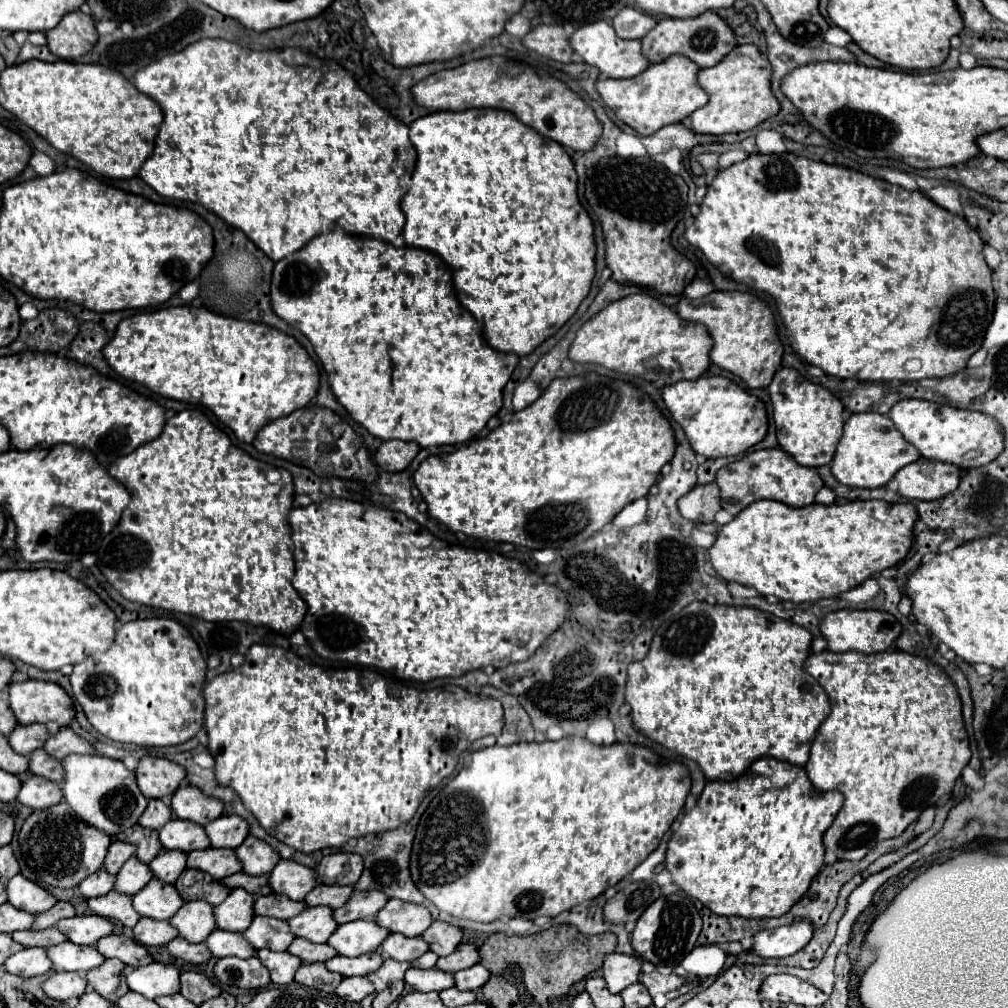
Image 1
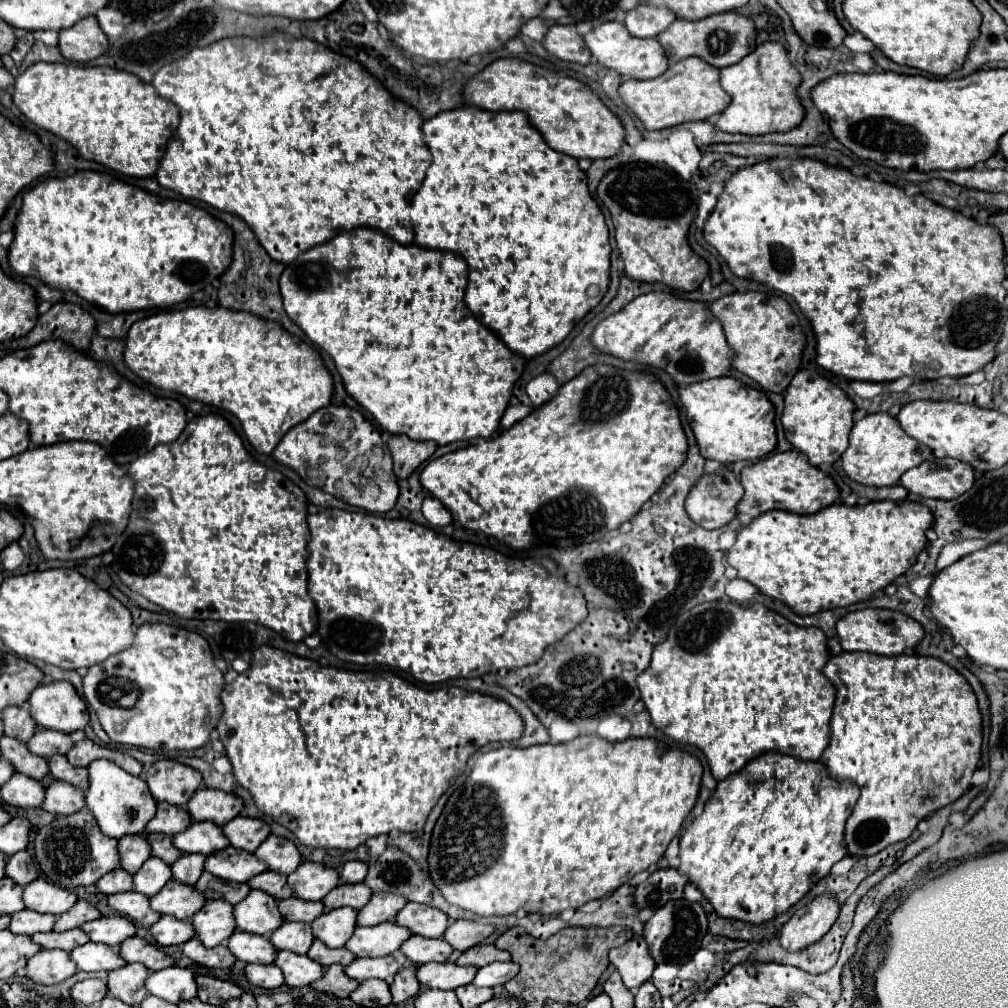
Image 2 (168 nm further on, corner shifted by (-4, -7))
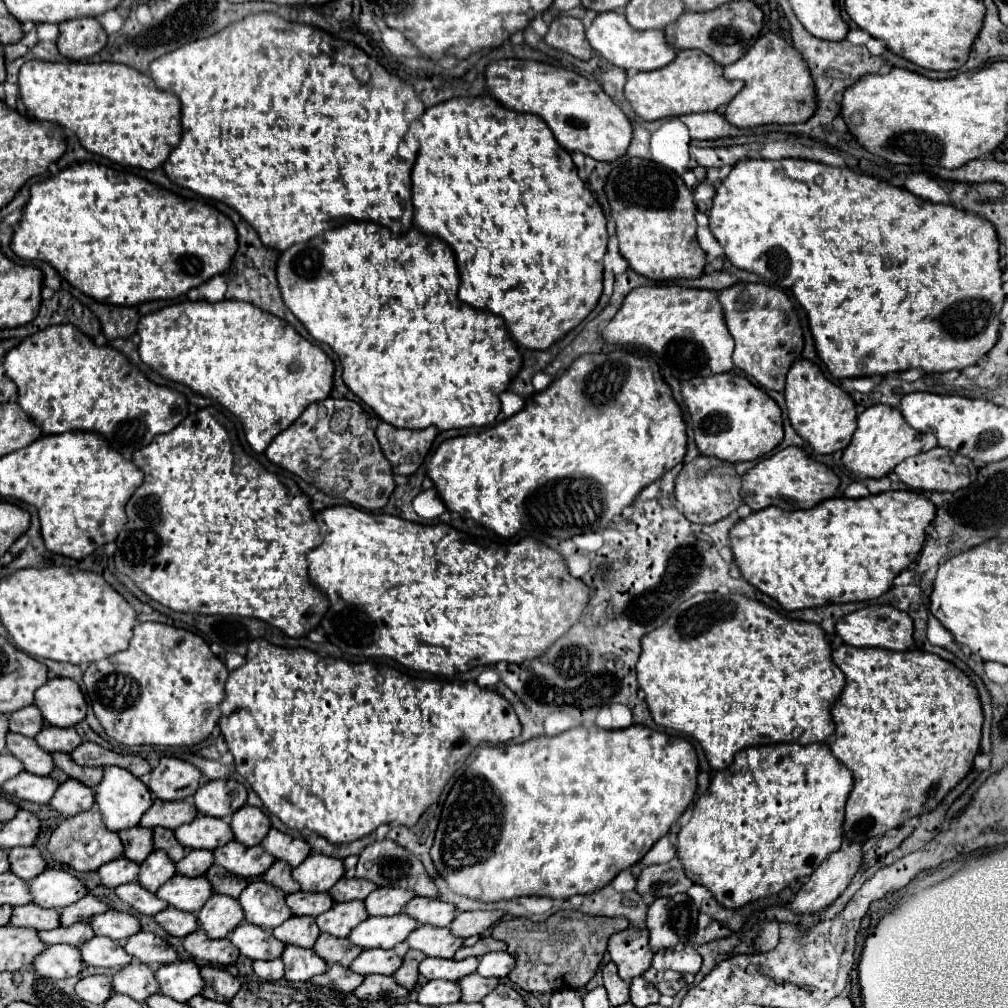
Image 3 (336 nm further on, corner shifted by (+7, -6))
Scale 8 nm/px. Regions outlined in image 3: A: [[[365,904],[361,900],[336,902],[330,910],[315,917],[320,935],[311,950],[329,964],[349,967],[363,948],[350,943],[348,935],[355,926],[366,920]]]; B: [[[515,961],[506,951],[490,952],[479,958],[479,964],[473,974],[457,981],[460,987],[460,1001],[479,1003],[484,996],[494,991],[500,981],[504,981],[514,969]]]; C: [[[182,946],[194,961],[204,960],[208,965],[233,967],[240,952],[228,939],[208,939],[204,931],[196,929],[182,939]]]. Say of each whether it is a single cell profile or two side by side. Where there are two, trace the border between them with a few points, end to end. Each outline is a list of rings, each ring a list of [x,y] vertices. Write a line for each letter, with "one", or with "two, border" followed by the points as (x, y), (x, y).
A: two, border (321, 933), (325, 932), (335, 937), (347, 937)
B: two, border (475, 971), (482, 976), (496, 977), (501, 980)
C: one

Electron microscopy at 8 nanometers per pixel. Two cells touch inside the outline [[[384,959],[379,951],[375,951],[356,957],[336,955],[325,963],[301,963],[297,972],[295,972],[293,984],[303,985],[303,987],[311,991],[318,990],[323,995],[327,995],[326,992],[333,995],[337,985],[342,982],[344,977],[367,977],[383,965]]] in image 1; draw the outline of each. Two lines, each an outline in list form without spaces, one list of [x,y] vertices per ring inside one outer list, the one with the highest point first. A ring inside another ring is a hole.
[[[375,951],[356,957],[336,955],[324,964],[327,970],[343,977],[367,977],[383,965],[384,959],[379,951]]]
[[[322,962],[301,963],[294,975],[293,984],[303,985],[308,990],[319,991],[323,995],[333,995],[337,985],[343,980],[342,974],[330,972]]]

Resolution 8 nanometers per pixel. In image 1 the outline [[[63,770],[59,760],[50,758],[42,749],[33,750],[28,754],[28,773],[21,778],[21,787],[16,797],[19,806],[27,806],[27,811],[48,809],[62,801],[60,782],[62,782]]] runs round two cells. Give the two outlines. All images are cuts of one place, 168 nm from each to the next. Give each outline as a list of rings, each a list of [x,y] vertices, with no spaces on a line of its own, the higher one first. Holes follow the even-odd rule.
[[[42,749],[33,750],[28,754],[28,775],[42,776],[51,782],[60,783],[63,770],[59,760],[50,758]]]
[[[25,774],[16,797],[19,806],[27,806],[27,811],[48,809],[62,801],[60,783],[51,782],[42,776]]]

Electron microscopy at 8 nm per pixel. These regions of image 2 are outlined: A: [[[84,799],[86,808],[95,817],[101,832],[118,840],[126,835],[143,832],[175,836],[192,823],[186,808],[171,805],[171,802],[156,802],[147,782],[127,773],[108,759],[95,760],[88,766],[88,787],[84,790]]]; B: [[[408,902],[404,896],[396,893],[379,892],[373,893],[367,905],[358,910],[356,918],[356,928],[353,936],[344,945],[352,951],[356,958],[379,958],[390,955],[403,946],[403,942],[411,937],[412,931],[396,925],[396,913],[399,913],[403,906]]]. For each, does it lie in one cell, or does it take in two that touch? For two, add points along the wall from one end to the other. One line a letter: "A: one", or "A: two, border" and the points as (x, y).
A: two, border (158, 802), (153, 816), (144, 827), (145, 831)
B: two, border (393, 921), (390, 919), (379, 924), (356, 926)

